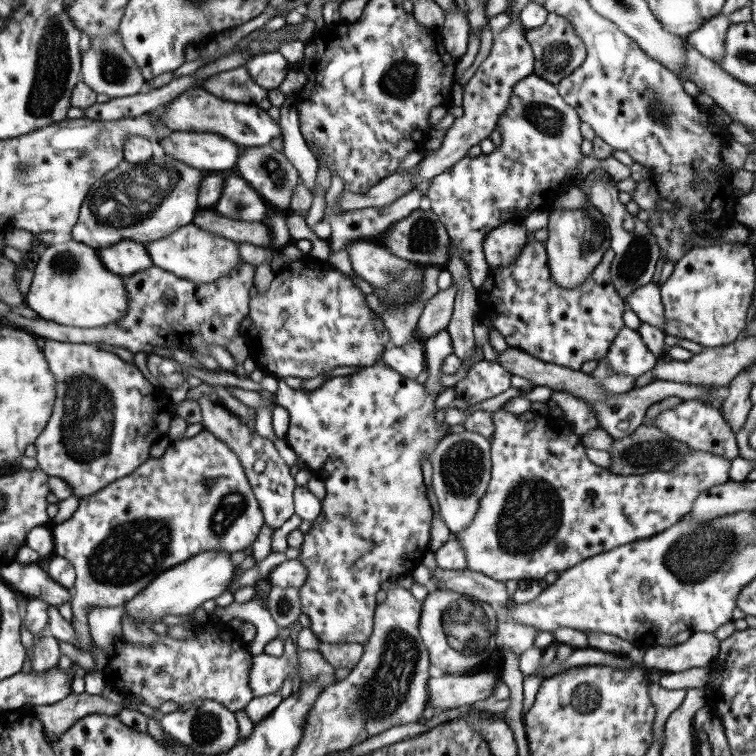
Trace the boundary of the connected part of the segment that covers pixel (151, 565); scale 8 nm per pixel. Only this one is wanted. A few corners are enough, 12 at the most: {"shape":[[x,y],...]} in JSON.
{"shape":[[202,429],[51,525],[75,572],[71,627],[263,515]]}

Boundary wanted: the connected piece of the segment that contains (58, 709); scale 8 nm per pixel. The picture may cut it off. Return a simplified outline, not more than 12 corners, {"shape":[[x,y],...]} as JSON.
{"shape":[[70,692],[50,705],[31,707],[47,739],[87,714],[116,716],[120,702]]}

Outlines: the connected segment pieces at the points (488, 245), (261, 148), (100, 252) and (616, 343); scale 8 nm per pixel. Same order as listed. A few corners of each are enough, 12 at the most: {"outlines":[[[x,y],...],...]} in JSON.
{"outlines":[[[520,222],[489,229],[481,243],[488,269],[509,265],[530,239]],[[268,144],[233,168],[264,202],[286,212],[300,177]],[[143,243],[97,249],[105,270],[129,276],[152,266]],[[639,333],[615,334],[605,360],[615,375],[636,378],[657,356]]]}

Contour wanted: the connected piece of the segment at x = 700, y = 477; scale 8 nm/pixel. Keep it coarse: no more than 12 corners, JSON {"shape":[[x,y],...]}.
{"shape":[[492,412],[466,568],[543,579],[675,524],[730,460],[619,476]]}

